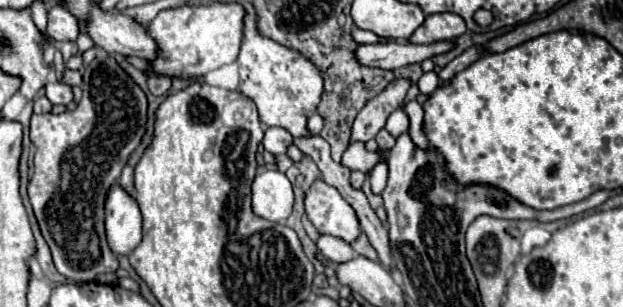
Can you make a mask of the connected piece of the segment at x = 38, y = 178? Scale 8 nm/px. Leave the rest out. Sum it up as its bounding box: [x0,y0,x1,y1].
[28,60,148,284]

